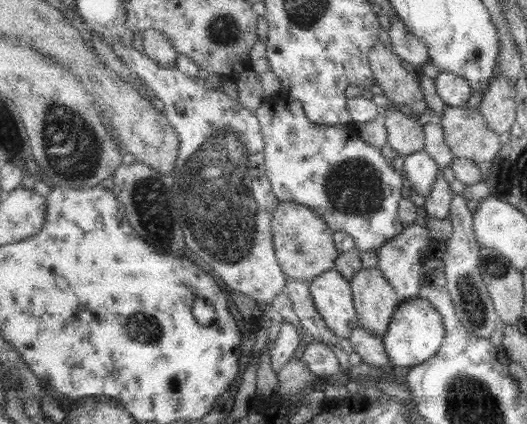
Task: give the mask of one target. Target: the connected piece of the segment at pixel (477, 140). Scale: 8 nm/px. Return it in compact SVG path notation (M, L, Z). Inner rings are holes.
M445 107L441 117L440 125L445 130L445 140L456 157L462 157L475 160L482 169L484 179L488 178L493 161L498 157L498 153L502 150L501 139L499 134L486 123L485 118L480 110L475 107Z

